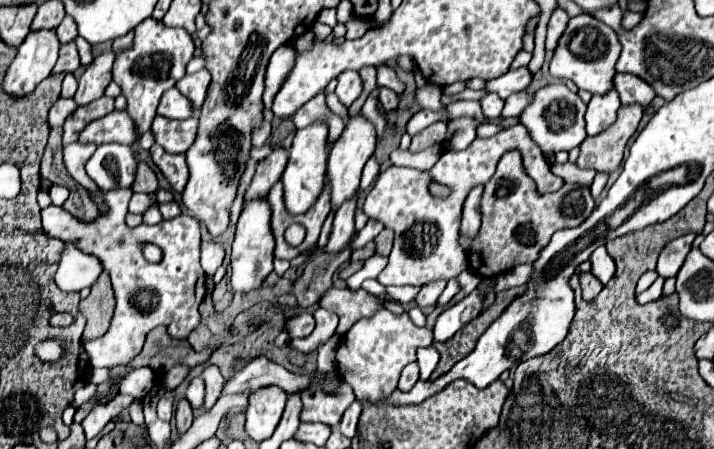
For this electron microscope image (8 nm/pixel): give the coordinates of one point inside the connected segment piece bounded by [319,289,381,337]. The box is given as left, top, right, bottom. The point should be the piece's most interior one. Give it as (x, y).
(351, 306)

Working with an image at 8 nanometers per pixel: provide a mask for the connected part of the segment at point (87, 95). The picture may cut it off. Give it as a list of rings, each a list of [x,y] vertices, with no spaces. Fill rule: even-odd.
[[[101,53],[83,71],[83,75],[79,77],[79,89],[75,93],[75,101],[79,105],[87,105],[87,103],[91,103],[103,95],[103,91],[111,83],[113,59],[115,59],[113,53]]]

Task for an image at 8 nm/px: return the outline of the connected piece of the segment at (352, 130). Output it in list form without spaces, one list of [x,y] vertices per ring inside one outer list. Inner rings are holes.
[[[357,113],[355,117],[349,117],[349,121],[347,121],[339,141],[333,145],[333,149],[329,153],[329,161],[327,161],[327,175],[331,181],[333,209],[339,209],[343,205],[343,201],[347,201],[349,197],[353,197],[359,191],[359,179],[361,179],[363,165],[367,163],[367,159],[375,151],[375,143],[377,143],[375,127],[361,113]]]

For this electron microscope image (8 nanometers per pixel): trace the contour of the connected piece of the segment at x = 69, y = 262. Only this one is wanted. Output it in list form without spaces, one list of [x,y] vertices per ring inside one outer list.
[[[65,243],[55,283],[61,291],[81,291],[85,287],[91,287],[101,271],[101,263],[95,257],[81,253],[73,243]]]

